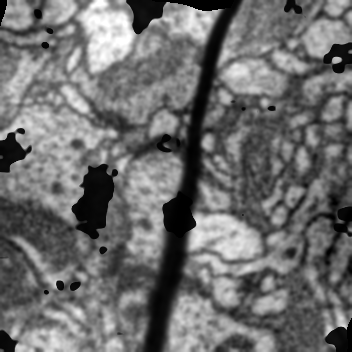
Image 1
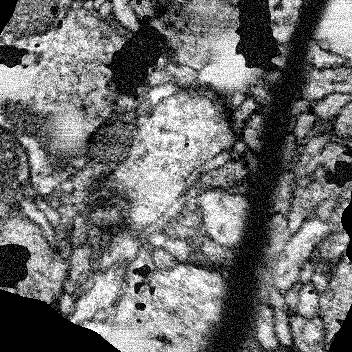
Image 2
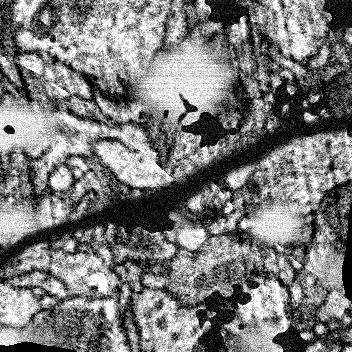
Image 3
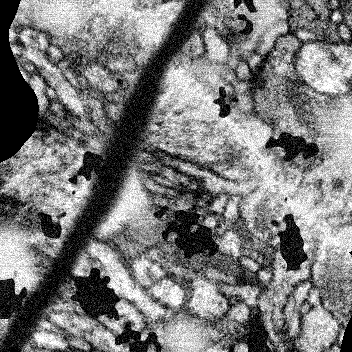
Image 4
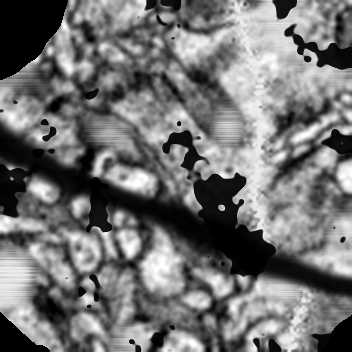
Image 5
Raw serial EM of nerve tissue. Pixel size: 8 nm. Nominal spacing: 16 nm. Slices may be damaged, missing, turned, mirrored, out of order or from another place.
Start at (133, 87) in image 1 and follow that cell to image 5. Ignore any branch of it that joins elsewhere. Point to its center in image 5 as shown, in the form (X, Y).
(309, 199)

